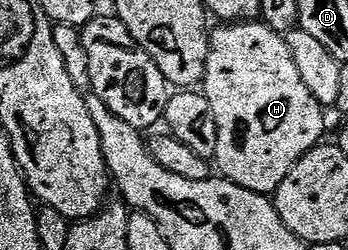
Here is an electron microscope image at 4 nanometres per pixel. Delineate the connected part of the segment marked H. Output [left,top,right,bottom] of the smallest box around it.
[201,21,325,196]

